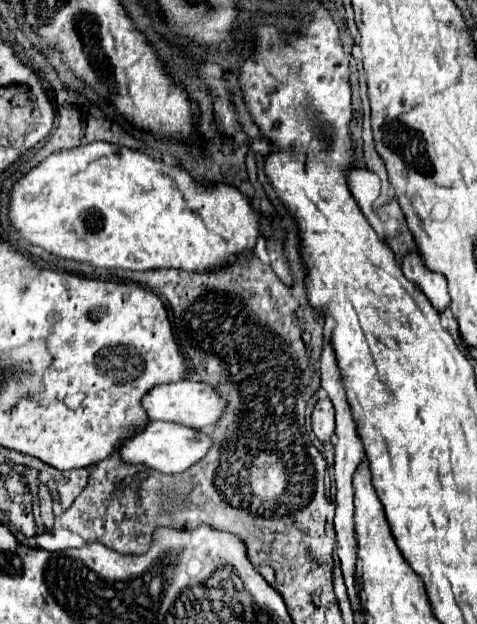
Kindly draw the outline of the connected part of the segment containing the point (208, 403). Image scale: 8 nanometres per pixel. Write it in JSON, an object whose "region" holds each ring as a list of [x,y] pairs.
{"region":[[[180,380],[176,384],[156,386],[154,390],[150,390],[142,398],[142,404],[144,404],[144,408],[152,420],[178,422],[178,424],[184,424],[190,428],[212,428],[212,426],[216,426],[216,422],[224,414],[224,406],[226,406],[226,402],[218,394],[218,390],[214,390],[206,382],[192,382],[192,380]]]}

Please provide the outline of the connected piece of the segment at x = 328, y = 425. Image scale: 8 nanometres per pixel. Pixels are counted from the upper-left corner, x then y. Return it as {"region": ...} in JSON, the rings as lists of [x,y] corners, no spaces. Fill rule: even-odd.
{"region":[[[322,400],[312,410],[312,430],[320,442],[328,442],[334,434],[334,410],[330,400]]]}

